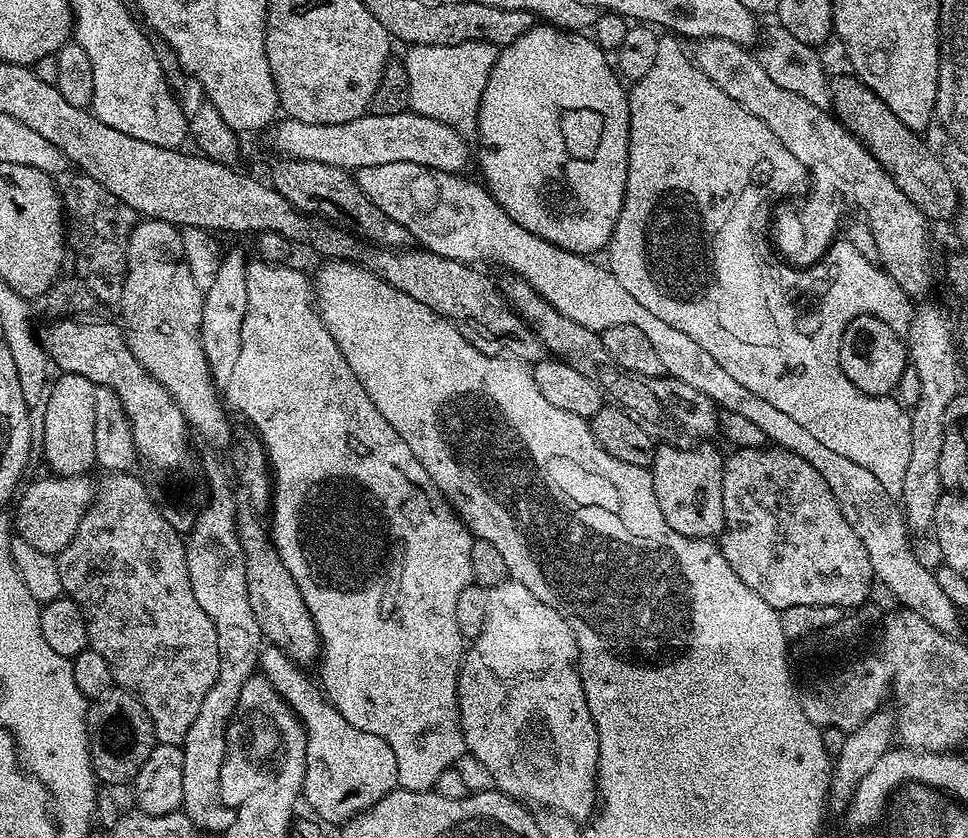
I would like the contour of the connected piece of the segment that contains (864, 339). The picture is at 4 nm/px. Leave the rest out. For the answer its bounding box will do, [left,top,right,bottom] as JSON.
[840,318,909,394]

